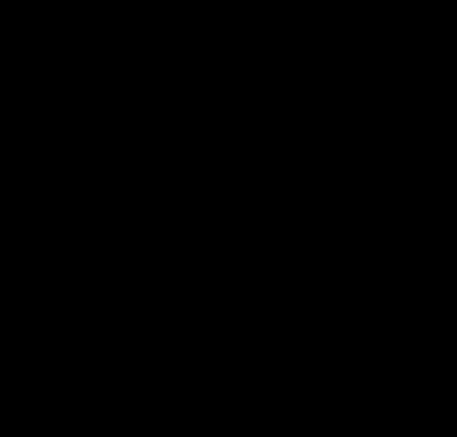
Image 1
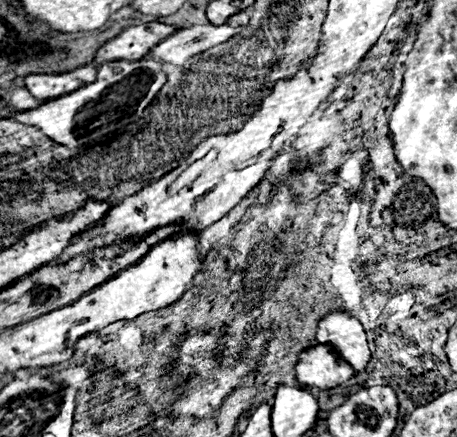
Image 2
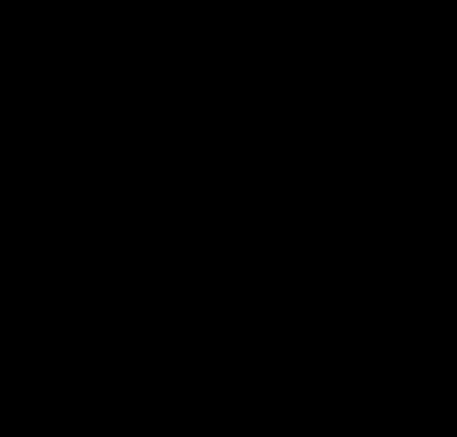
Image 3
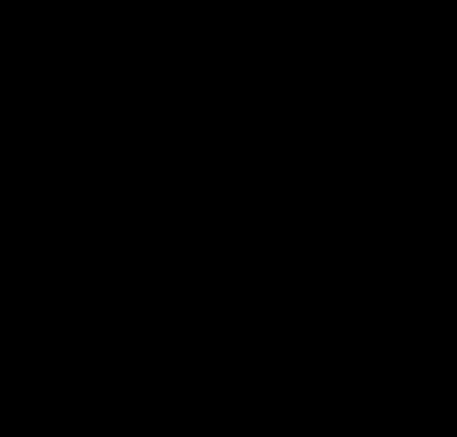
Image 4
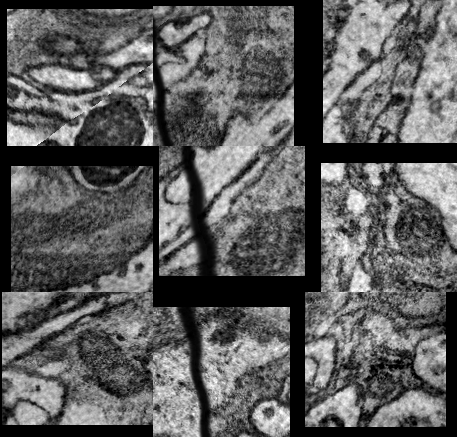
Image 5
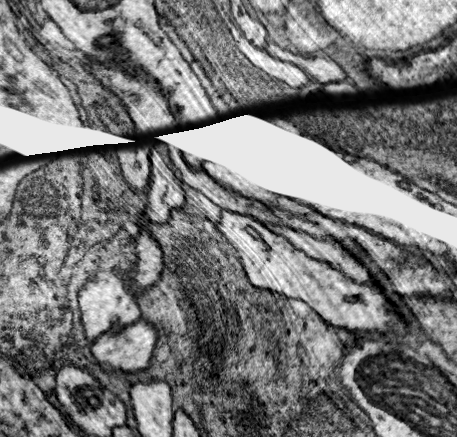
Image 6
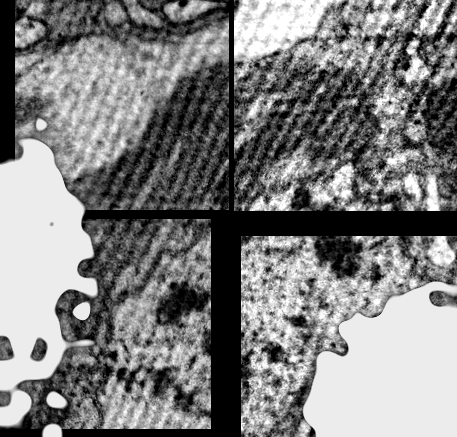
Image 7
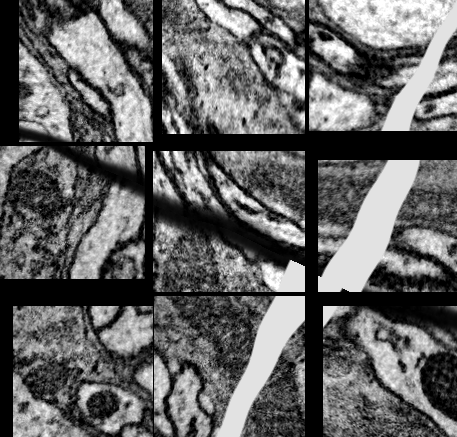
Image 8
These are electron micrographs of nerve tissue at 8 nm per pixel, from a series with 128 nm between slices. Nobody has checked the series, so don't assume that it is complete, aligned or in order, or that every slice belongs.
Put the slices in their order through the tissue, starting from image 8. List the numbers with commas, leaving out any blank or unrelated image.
8, 6, 2, 5, 7

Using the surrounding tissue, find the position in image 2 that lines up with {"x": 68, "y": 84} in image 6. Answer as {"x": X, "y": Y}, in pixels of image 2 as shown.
{"x": 398, "y": 61}

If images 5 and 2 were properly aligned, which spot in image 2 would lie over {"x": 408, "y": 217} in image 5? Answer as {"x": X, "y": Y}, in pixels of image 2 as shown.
{"x": 404, "y": 184}

